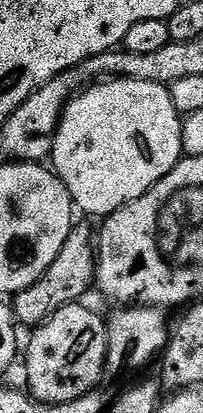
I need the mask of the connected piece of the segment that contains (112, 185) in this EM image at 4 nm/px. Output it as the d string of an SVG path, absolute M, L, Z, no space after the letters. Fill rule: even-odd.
M112 78L96 82L72 95L59 120L49 157L50 167L65 182L72 205L87 216L106 218L126 204L141 198L153 185L161 182L184 159L182 124L184 117L173 106L171 89L166 84Z

